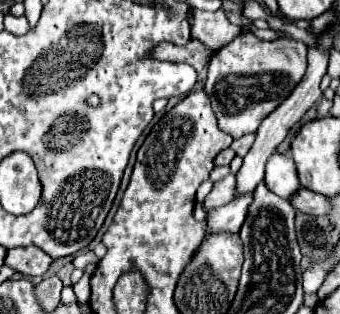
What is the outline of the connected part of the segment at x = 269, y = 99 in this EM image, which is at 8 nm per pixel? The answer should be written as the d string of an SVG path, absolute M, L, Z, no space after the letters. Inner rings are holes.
M241 33L229 45L219 49L209 61L209 75L205 93L211 99L213 111L219 121L219 129L229 133L233 139L255 133L261 119L289 97L289 91L299 83L307 67L307 47L295 39L261 41L251 33Z

